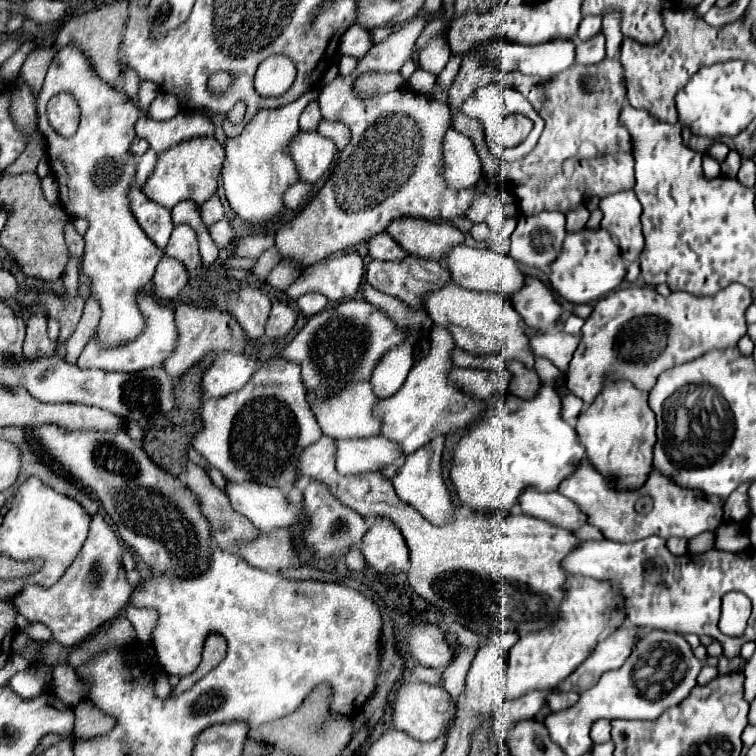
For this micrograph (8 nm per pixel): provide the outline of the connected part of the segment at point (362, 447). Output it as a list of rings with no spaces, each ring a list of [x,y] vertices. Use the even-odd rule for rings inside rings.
[[[382,434],[356,440],[338,440],[336,446],[336,468],[340,474],[374,472],[404,458],[400,446]]]

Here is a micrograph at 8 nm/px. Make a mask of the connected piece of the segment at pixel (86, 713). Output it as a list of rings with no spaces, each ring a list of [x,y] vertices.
[[[82,700],[76,708],[76,726],[74,732],[76,736],[102,736],[108,734],[114,727],[114,720],[100,712],[90,700]]]

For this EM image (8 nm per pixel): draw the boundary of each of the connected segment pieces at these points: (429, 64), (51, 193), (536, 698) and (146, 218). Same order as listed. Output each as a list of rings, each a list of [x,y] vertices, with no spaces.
[[[434,36],[426,48],[420,52],[418,56],[418,64],[422,70],[426,72],[432,72],[432,74],[440,74],[444,70],[444,66],[448,64],[448,58],[450,58],[450,46],[446,42],[446,38],[442,36]]]
[[[52,176],[42,178],[42,188],[44,188],[46,200],[48,200],[50,204],[58,204],[58,186],[56,186],[56,180],[54,180]]]
[[[530,692],[528,696],[520,696],[518,700],[508,700],[504,698],[502,704],[494,712],[494,728],[492,728],[492,744],[500,748],[500,754],[510,754],[508,746],[504,746],[504,738],[508,732],[520,722],[520,720],[530,720],[536,718],[540,708],[546,704],[546,694],[548,692]]]
[[[132,186],[130,190],[130,206],[132,206],[132,212],[138,220],[138,224],[142,226],[142,230],[146,232],[146,236],[158,246],[158,248],[166,248],[168,240],[170,240],[170,234],[172,234],[172,216],[170,216],[170,210],[148,200],[144,196],[142,190],[138,190],[136,186]]]

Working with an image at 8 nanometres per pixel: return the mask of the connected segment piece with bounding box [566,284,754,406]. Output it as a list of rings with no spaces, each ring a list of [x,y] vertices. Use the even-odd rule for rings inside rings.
[[[730,284],[716,296],[706,298],[698,298],[688,292],[672,292],[668,298],[664,298],[654,288],[638,286],[614,290],[594,304],[594,312],[582,328],[582,342],[566,370],[568,390],[582,398],[586,406],[592,404],[592,400],[602,392],[604,384],[612,380],[630,380],[642,392],[650,392],[664,370],[690,362],[710,350],[734,348],[746,334],[748,326],[744,312],[752,300],[752,290],[744,288],[742,284]],[[640,316],[658,316],[662,322],[666,322],[666,326],[660,328],[648,324],[646,334],[656,338],[652,350],[636,350],[636,346],[626,340],[626,322]]]

